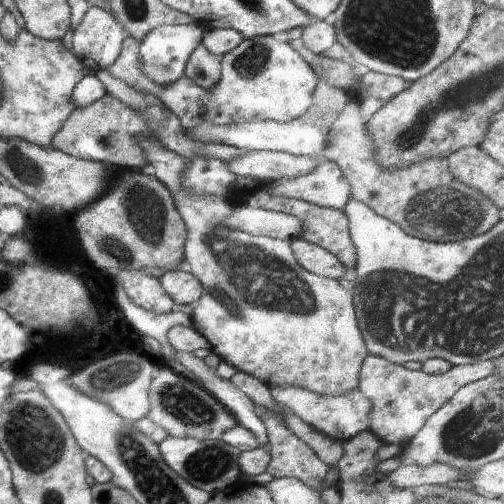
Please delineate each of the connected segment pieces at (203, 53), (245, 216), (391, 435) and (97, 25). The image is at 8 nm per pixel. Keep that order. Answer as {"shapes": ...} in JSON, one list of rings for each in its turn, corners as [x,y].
{"shapes":[[[[200,42],[187,60],[185,75],[194,84],[210,90],[220,80],[221,58],[216,54],[210,54],[210,50],[206,50],[206,46]]],[[[252,202],[235,206],[232,214],[224,220],[224,226],[236,228],[252,235],[262,235],[273,239],[302,239],[306,232],[306,224],[294,215],[274,212],[255,206]]],[[[367,354],[362,364],[358,388],[370,400],[369,430],[382,444],[404,445],[418,434],[418,430],[440,406],[446,404],[457,390],[472,381],[496,374],[495,359],[476,361],[466,366],[452,366],[448,372],[429,375],[424,371],[413,371],[394,364],[382,356]]],[[[89,6],[71,36],[71,50],[87,70],[96,73],[116,62],[126,33],[113,14],[104,8]]]]}

